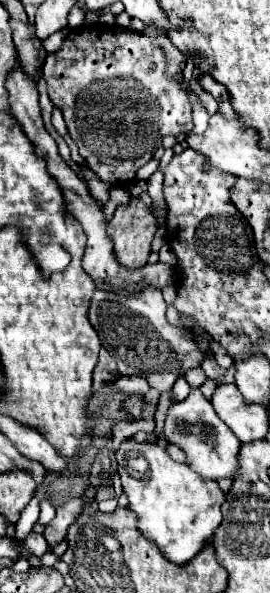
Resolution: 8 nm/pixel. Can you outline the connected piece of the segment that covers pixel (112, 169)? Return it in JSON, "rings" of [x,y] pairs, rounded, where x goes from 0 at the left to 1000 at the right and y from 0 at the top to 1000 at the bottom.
{"rings":[[[337,40],[337,44],[293,44],[293,47],[270,47],[256,51],[256,57],[241,61],[226,81],[204,88],[204,91],[174,91],[167,98],[167,108],[159,108],[159,121],[167,121],[167,135],[174,135],[174,145],[181,145],[181,165],[189,172],[226,182],[233,189],[233,199],[241,199],[241,209],[248,209],[248,219],[256,219],[256,229],[270,233],[270,239],[293,246],[293,260],[322,270],[330,283],[404,314],[463,314],[470,307],[493,307],[500,304],[500,293],[507,287],[544,277],[559,266],[567,266],[567,256],[596,246],[596,233],[619,229],[619,226],[685,226],[685,223],[707,223],[715,219],[715,202],[707,202],[707,172],[693,165],[693,159],[678,155],[670,142],[648,138],[648,135],[626,135],[611,128],[611,115],[619,115],[619,105],[611,105],[611,94],[604,88],[567,74],[567,64],[544,64],[515,54],[493,54],[478,47],[404,47],[396,40]]]}

